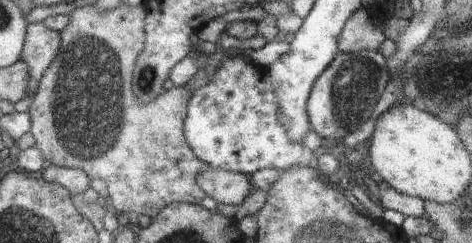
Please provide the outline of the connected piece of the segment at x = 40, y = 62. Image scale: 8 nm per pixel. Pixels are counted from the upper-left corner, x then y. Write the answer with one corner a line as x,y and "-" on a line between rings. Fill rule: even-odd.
42,22
29,26
26,46
22,50
19,61
23,61
29,67
29,89
26,97
35,94
39,89
41,78
52,64
54,58
61,50
61,34
46,27

